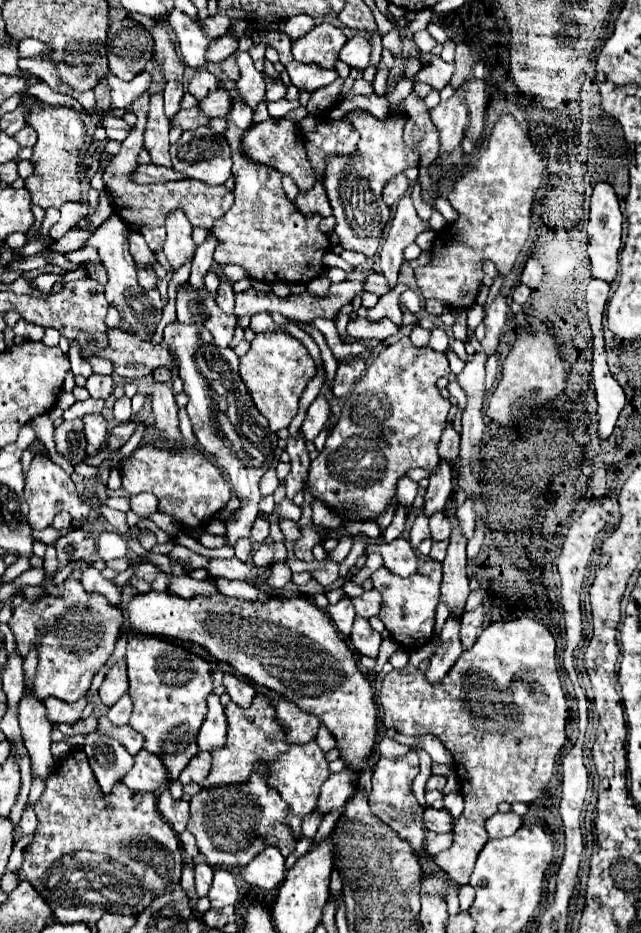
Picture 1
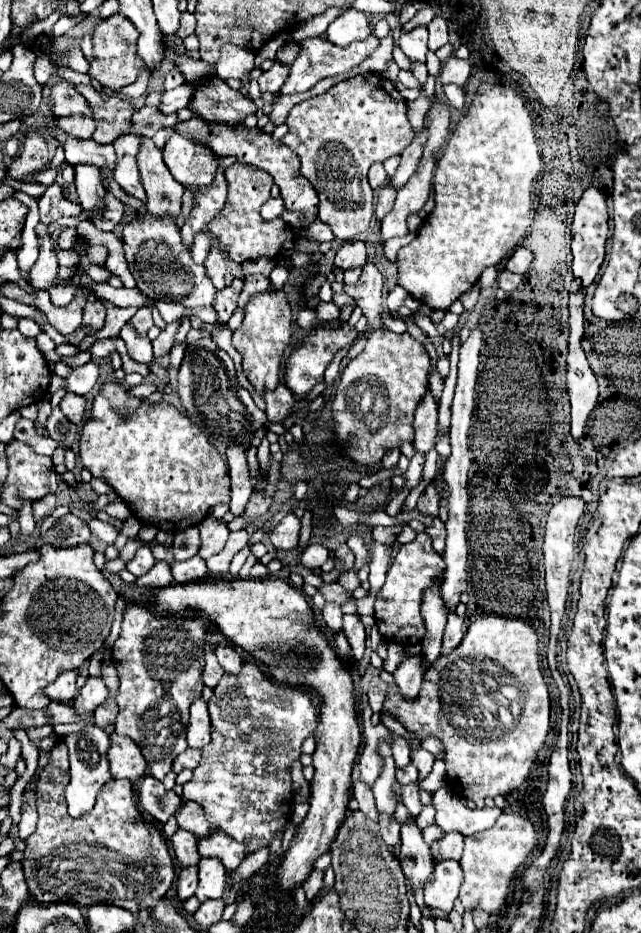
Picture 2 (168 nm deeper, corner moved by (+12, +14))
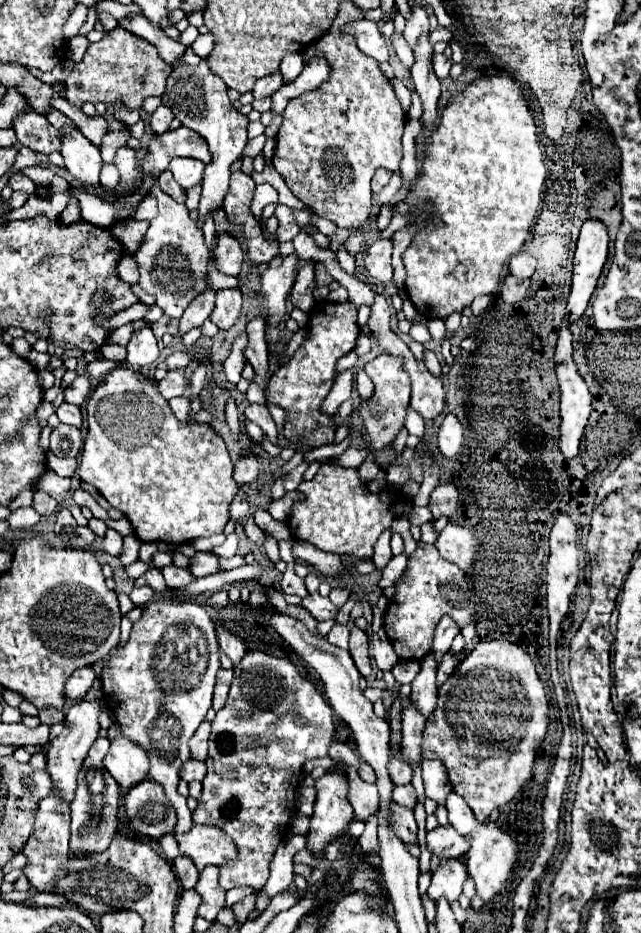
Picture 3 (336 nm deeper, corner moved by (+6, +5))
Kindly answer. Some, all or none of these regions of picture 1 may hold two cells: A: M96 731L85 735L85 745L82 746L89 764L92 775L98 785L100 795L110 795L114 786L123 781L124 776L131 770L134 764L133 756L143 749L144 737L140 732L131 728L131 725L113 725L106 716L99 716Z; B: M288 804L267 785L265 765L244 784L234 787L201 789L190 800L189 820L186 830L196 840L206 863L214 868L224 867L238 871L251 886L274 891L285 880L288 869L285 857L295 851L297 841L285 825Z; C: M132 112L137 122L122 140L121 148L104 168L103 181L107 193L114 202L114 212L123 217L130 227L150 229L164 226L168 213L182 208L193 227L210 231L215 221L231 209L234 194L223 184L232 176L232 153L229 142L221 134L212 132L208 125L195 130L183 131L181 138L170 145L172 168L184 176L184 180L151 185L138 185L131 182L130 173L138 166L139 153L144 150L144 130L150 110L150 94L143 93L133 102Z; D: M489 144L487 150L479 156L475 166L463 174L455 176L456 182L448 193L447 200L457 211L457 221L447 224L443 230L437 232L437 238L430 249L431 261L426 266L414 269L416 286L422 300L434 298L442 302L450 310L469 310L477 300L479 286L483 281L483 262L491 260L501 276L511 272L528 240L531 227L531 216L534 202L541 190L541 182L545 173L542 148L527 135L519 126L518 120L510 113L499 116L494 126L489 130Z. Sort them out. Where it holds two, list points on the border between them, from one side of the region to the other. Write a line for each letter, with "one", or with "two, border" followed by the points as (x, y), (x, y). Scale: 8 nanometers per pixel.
A: two, border (96, 731), (116, 739), (132, 756)
B: two, border (284, 857), (274, 845), (266, 845), (245, 865), (236, 868)
C: two, border (184, 179), (197, 179), (212, 186), (222, 185)
D: one

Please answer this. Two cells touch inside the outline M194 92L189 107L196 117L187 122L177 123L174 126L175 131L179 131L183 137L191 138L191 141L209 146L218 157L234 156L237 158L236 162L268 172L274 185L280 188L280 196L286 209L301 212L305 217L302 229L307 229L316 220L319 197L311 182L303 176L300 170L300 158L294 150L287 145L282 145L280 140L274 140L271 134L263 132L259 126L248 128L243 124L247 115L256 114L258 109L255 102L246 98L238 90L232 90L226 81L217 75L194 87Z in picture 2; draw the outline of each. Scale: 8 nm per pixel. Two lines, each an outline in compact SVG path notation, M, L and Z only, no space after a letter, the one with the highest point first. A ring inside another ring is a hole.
M217 75L194 87L194 92L189 107L196 117L209 124L242 125L247 115L258 110L255 102L232 90Z
M193 117L187 122L179 122L174 126L183 137L191 141L201 142L209 146L218 157L234 156L236 162L255 166L256 169L265 170L272 177L274 185L280 188L280 196L289 211L301 212L305 219L302 229L307 229L316 220L318 214L319 197L311 182L303 176L300 170L300 158L296 152L287 145L282 145L280 140L274 140L271 134L263 132L259 126L248 128L242 125L209 124L202 118Z

